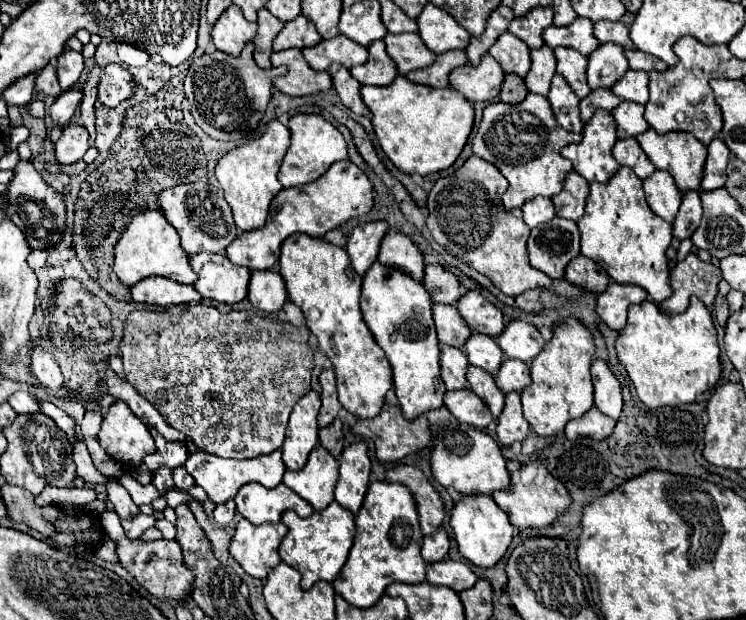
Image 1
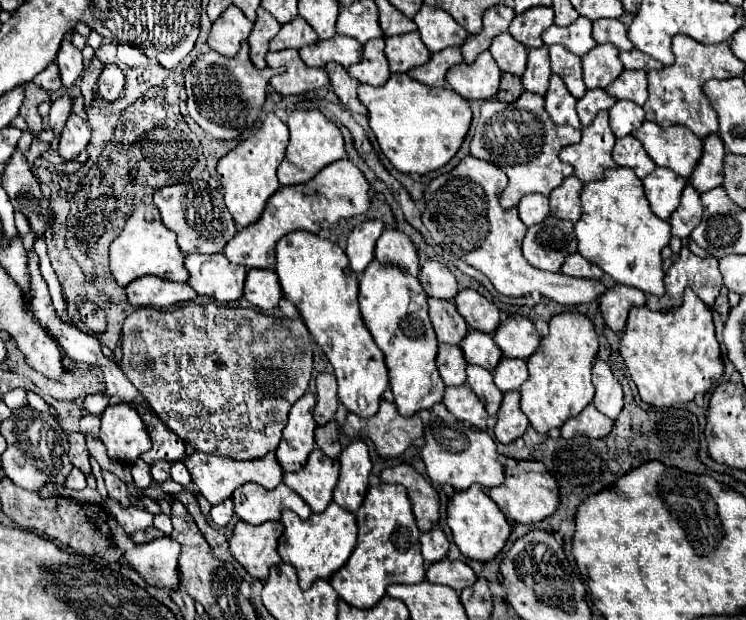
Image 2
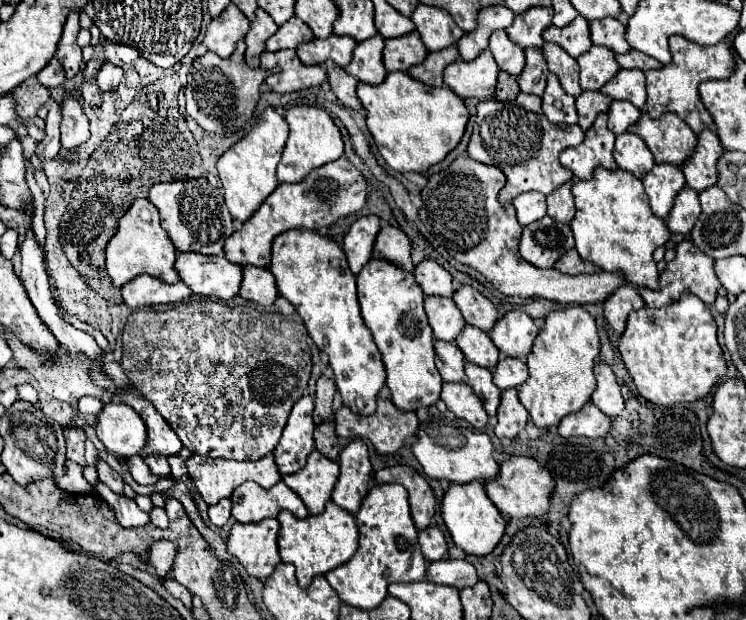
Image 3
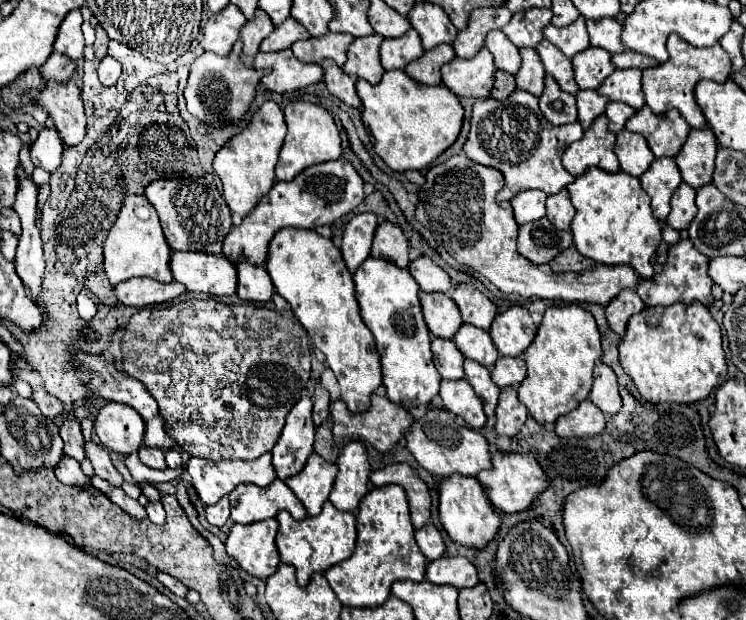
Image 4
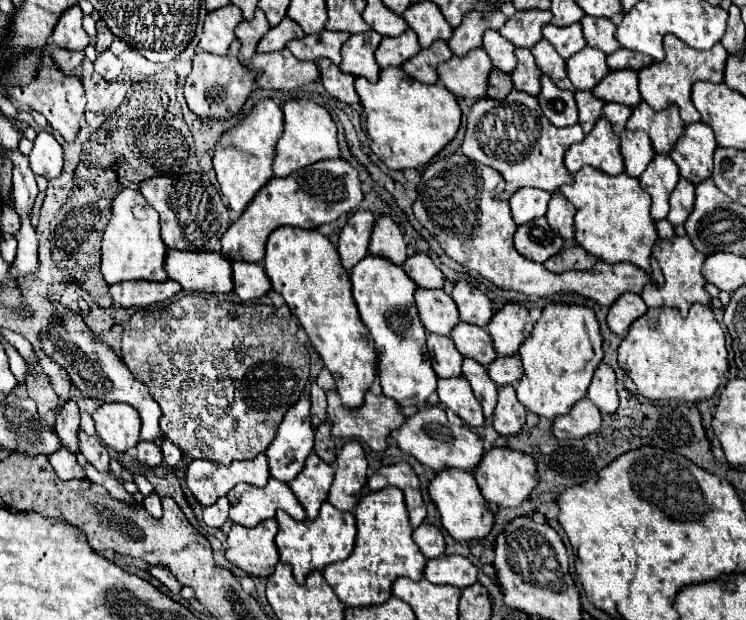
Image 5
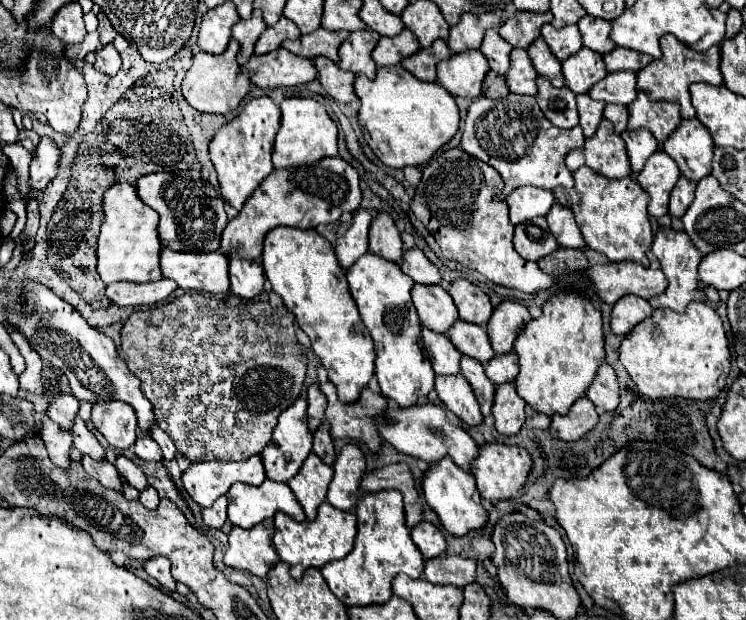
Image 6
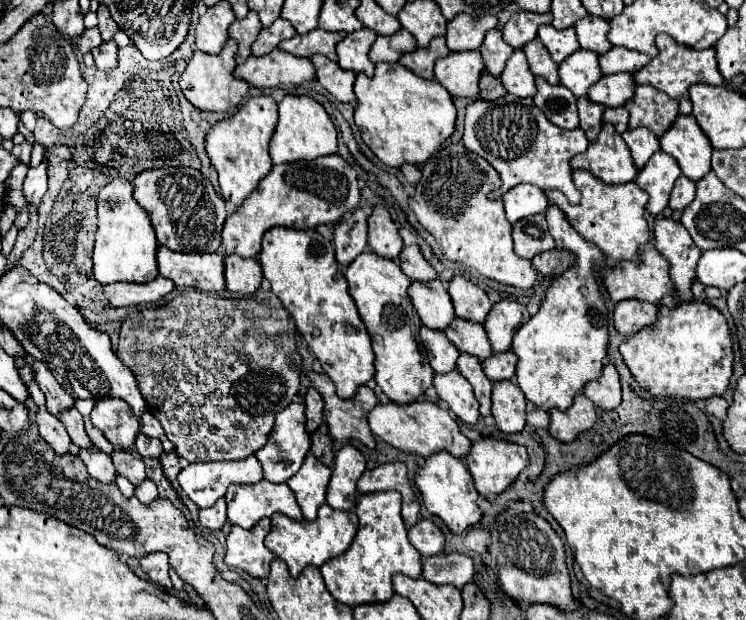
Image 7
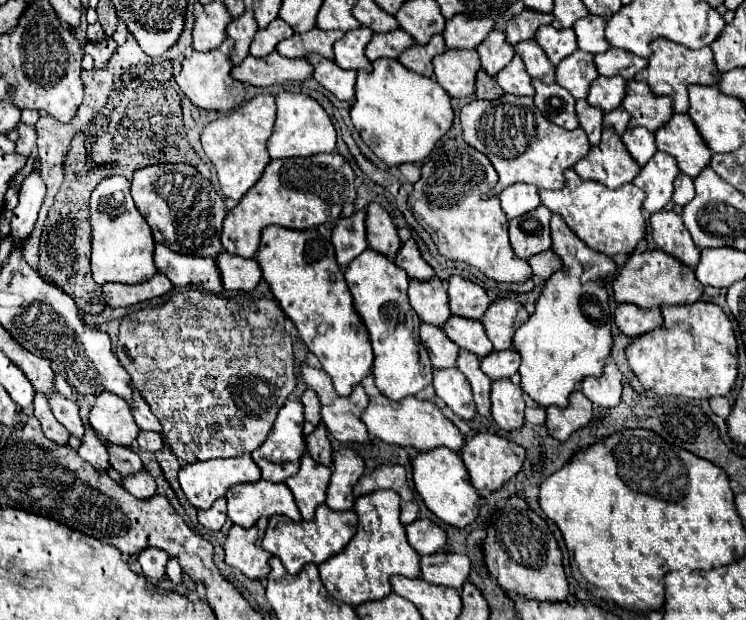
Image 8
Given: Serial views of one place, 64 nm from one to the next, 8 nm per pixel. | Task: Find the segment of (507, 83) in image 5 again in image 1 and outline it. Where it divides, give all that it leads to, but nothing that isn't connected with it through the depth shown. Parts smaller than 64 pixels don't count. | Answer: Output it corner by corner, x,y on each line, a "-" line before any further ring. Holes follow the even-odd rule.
506,74
504,76
504,84
502,84
502,92
500,92
500,100
506,104
518,104
526,98
528,88
524,84
524,80
516,74

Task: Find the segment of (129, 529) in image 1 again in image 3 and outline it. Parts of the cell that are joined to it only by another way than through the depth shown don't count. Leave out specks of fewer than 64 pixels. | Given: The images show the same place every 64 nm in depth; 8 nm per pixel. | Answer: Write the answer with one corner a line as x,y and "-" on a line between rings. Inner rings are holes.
100,480
94,484
94,490
100,494
100,498
102,498
104,502
108,502
108,504
114,508
116,518
118,518
118,522
120,522
122,526
132,528
132,526
144,526
144,524
150,522
148,512
144,512
142,508
138,508
138,504
136,504
132,498
128,498
128,496
116,496
116,492
112,492
112,490
110,490
104,482
100,482

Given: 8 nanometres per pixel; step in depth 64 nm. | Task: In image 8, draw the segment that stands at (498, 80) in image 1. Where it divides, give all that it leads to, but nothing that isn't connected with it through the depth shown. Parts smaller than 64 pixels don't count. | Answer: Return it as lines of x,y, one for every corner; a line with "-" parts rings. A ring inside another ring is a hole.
446,50
432,60
436,82
454,98
474,94
480,60
476,50

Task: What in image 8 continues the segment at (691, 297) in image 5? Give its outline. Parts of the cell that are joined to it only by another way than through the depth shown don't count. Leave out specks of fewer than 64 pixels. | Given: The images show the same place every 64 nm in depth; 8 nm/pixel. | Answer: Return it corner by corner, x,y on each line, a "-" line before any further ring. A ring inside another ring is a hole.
662,210
652,214
650,228
654,242
662,252
668,252
680,262
696,268
700,258
700,248
696,248
696,244
690,238
690,232
684,228
684,222
674,210
668,212

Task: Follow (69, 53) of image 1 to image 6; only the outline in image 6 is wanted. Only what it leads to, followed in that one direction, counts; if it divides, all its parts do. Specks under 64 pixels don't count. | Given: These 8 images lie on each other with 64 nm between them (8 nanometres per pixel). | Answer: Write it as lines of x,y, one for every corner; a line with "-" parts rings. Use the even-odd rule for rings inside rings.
70,2
62,6
56,16
52,18
52,32
64,40
64,44
78,44
86,36
84,20
82,20
82,8
78,2

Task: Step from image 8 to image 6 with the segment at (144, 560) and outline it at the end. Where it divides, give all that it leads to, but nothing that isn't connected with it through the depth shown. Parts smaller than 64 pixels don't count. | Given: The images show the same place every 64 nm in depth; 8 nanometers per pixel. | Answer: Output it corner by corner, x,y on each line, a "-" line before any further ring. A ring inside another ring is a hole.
156,556
152,560
146,560
144,562
144,570
146,570
146,574
156,578
170,592
176,590
176,582
174,582
174,578
170,574
170,564
168,564
168,560
164,556

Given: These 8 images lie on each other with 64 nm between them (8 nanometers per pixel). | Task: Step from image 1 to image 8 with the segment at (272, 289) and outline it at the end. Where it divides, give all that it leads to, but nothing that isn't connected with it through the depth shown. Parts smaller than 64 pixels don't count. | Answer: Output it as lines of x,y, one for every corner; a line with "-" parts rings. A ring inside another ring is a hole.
228,252
216,256
216,266
222,276
222,286
226,290
250,292
262,278
262,270
254,258
240,258

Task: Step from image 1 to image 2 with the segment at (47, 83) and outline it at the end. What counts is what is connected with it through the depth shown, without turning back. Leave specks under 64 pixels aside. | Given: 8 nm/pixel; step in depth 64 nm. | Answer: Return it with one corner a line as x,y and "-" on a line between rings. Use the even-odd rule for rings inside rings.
54,62
48,64
48,68
42,70
32,82
38,84
38,86
42,86
48,92
56,92
56,90
62,88
62,84
60,84
60,70
58,70
58,66

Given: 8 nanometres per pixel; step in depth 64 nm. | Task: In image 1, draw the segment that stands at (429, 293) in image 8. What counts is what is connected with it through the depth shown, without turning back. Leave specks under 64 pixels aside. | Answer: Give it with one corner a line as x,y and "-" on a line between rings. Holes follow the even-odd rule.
432,304
432,316
436,322
436,332
440,344
462,348
470,338
470,328
458,310
450,304

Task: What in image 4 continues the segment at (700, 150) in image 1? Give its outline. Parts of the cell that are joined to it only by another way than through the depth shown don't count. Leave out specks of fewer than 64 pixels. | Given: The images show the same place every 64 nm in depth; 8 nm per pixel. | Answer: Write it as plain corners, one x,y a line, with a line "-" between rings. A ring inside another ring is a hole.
644,106
632,116
632,120
628,120
626,130
642,134
648,140
648,146
656,158
674,158
688,138
690,126
674,108
656,116
648,106

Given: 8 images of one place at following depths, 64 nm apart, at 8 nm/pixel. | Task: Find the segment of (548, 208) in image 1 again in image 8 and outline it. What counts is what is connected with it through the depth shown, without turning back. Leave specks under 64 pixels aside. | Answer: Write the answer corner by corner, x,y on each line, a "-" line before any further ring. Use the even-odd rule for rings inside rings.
514,184
512,188
506,188
500,194
500,202
502,202
502,210
508,218
522,216
540,206
538,188
532,188
528,184

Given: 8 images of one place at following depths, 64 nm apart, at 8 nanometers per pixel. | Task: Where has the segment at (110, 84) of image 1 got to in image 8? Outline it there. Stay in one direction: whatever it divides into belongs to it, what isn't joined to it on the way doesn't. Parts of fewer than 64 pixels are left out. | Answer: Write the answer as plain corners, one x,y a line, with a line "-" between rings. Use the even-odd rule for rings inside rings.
106,38
102,42
90,42
90,40
86,40
84,52
94,58
94,68
102,68
110,60
110,54
112,54
114,46
116,46
116,42
112,38

